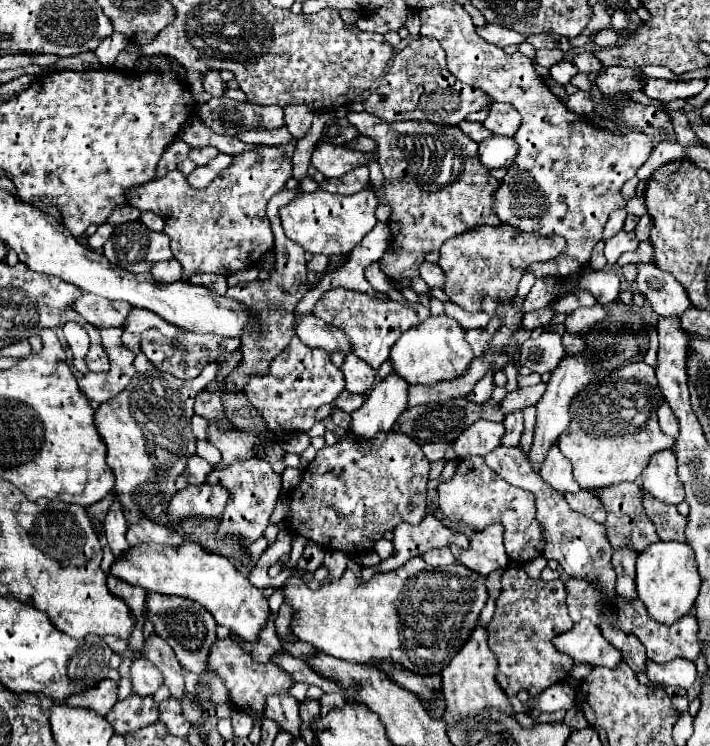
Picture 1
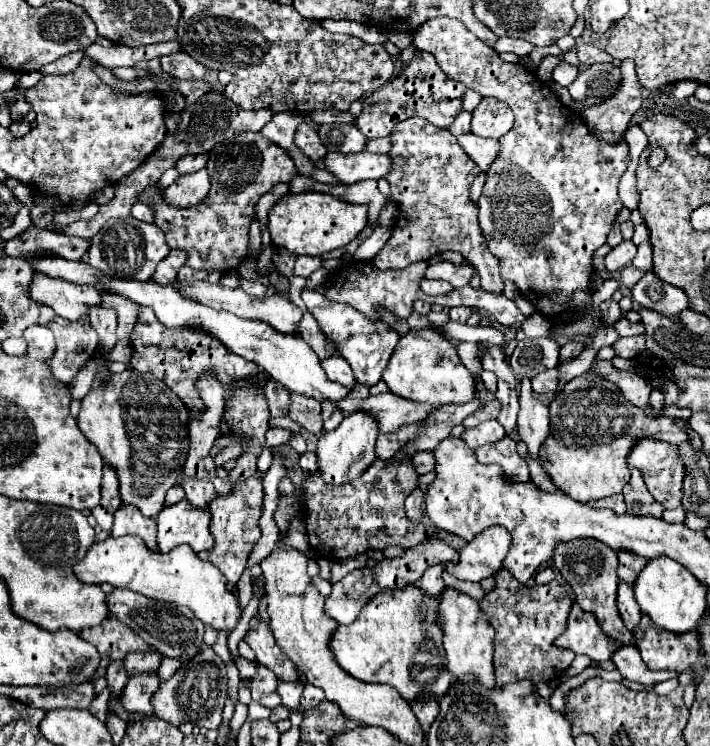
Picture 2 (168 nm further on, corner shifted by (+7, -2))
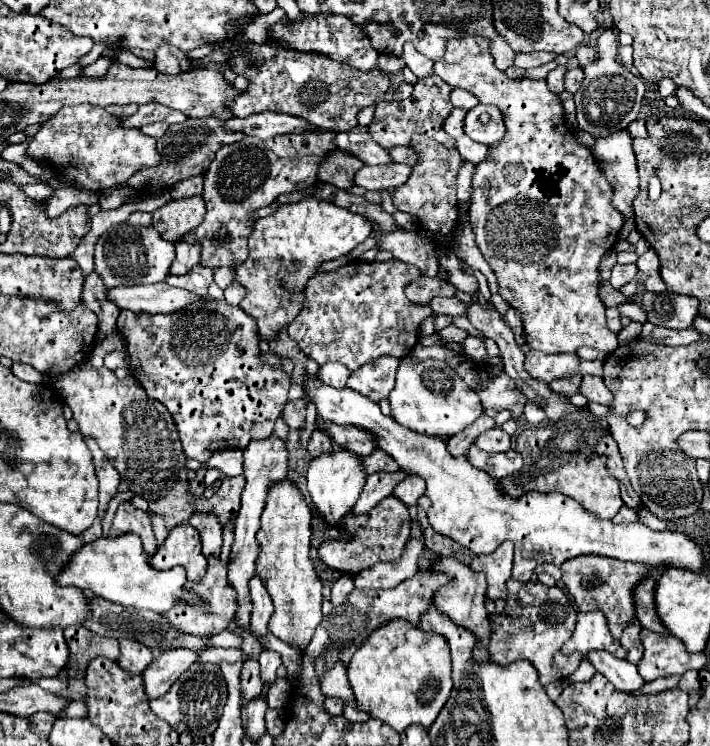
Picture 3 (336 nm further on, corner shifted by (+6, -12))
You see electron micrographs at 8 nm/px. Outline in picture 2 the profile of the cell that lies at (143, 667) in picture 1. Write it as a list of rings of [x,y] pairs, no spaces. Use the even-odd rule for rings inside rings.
[[[148,650],[148,652],[130,652],[124,658],[124,666],[126,666],[130,676],[140,674],[140,672],[148,672],[148,670],[156,670],[160,666],[160,654],[154,652],[154,650]]]

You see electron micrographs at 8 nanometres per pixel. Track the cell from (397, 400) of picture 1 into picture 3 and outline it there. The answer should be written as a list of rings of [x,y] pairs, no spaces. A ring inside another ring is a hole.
[[[339,448],[339,452],[335,450],[323,452],[317,458],[311,458],[307,470],[307,490],[311,494],[311,500],[315,508],[323,514],[323,518],[333,526],[341,520],[341,516],[345,516],[345,512],[353,508],[365,486],[365,480],[367,480],[367,472],[361,456],[347,448]]]

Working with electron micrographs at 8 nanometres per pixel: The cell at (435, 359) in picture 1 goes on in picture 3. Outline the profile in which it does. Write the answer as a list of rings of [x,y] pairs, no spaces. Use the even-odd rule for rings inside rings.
[[[413,354],[401,358],[395,388],[389,394],[391,416],[415,432],[427,436],[453,436],[465,430],[481,414],[481,402],[473,388],[469,388],[461,376],[443,360],[419,360]]]

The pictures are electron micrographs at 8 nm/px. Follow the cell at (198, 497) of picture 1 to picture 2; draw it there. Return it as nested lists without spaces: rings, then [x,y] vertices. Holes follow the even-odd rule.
[[[188,500],[166,506],[158,518],[158,552],[170,552],[178,544],[188,544],[196,554],[212,548],[210,512],[190,506]]]

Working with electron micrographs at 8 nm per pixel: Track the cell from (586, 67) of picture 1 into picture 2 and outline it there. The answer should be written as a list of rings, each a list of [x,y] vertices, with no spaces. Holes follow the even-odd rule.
[[[580,42],[576,46],[578,50],[578,60],[584,64],[584,66],[590,66],[590,64],[596,64],[596,62],[612,62],[614,58],[610,54],[606,54],[602,48],[594,46],[594,44],[584,44]]]

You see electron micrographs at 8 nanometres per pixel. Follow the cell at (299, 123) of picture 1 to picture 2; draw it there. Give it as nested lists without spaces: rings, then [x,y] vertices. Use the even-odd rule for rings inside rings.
[[[306,122],[300,124],[300,128],[298,128],[298,132],[296,132],[296,138],[294,138],[294,144],[296,144],[312,162],[320,162],[320,160],[324,160],[324,154],[328,154],[328,150],[326,150],[326,146],[322,144],[318,132],[316,132],[312,126],[308,126]]]

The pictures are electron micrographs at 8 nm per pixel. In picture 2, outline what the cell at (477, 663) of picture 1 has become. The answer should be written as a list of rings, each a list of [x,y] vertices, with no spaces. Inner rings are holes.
[[[446,588],[440,600],[438,624],[442,626],[442,644],[446,650],[448,670],[454,674],[454,680],[480,680],[484,686],[494,686],[494,630],[488,626],[488,618],[484,618],[484,612],[480,610],[478,602],[468,594],[462,594],[454,588]]]

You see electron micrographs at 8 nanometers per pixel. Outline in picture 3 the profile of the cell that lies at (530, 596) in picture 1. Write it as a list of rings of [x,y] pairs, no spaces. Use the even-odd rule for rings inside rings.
[[[509,580],[507,606],[501,614],[491,616],[491,626],[493,626],[493,634],[489,642],[491,662],[499,666],[509,666],[515,660],[529,660],[537,668],[543,686],[571,676],[577,670],[581,656],[577,654],[565,656],[561,654],[561,646],[573,634],[575,616],[577,612],[569,596],[561,588],[557,586],[549,588],[541,582],[523,584],[517,580]]]

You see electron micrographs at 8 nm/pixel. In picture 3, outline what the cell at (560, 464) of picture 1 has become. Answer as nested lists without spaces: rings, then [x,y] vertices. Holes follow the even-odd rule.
[[[527,402],[527,404],[525,404],[525,410],[523,410],[523,416],[525,416],[527,424],[535,426],[535,424],[541,424],[541,422],[543,422],[545,412],[541,412],[541,408],[539,408],[535,402]]]

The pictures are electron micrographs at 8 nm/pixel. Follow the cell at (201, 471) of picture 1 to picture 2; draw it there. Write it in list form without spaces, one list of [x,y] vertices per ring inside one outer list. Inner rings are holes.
[[[188,478],[188,480],[184,480],[182,486],[184,486],[184,492],[186,492],[186,500],[194,508],[208,510],[208,502],[212,502],[212,498],[216,496],[216,490],[214,490],[212,482],[208,482],[208,480]]]

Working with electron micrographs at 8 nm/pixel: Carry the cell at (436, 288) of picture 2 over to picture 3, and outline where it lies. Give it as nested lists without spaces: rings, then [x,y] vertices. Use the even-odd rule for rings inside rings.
[[[437,296],[437,298],[431,300],[431,308],[435,310],[435,314],[449,314],[449,316],[467,314],[467,308],[459,298],[441,298],[441,296]]]

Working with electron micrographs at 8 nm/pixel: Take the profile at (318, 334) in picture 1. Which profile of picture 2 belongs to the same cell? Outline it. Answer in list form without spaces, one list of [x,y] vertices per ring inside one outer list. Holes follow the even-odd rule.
[[[176,280],[174,286],[180,290],[180,294],[188,294],[188,298],[196,298],[196,302],[204,302],[206,306],[212,306],[214,310],[226,310],[226,312],[232,312],[232,314],[236,314],[236,316],[240,316],[240,318],[248,318],[248,320],[262,320],[262,322],[274,326],[276,330],[280,330],[282,334],[296,334],[296,332],[298,332],[296,322],[298,322],[300,316],[302,316],[300,308],[298,308],[296,304],[284,300],[284,298],[278,296],[278,294],[272,296],[272,298],[268,298],[268,300],[262,300],[262,298],[254,298],[254,296],[246,294],[246,292],[240,290],[240,288],[226,288],[226,286],[222,286],[222,284],[212,286],[212,284],[208,284],[208,282],[196,282],[196,284],[192,284],[192,286],[180,286],[178,280]]]

